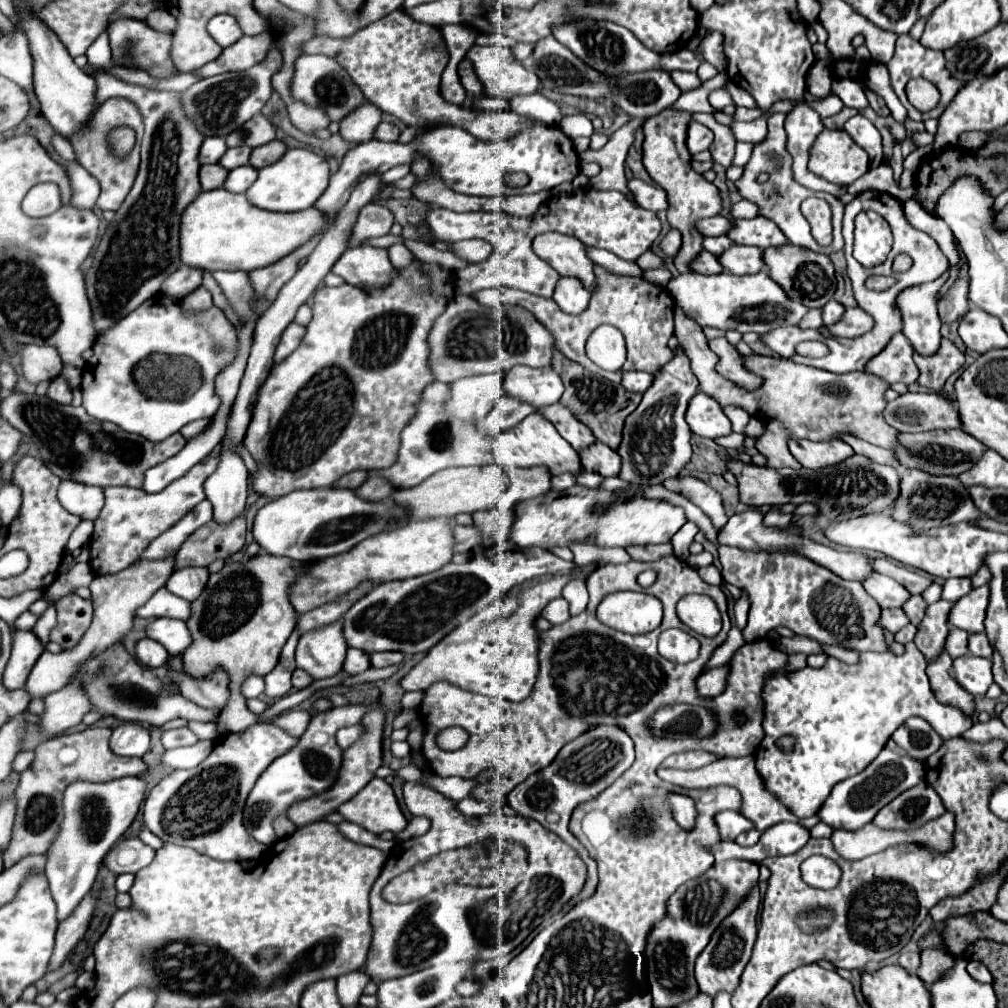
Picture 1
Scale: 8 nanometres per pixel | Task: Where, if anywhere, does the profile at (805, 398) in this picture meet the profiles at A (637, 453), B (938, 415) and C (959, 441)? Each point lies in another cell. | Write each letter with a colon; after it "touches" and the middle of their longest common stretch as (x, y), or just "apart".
A: touches (690, 365)
B: touches (887, 421)
C: touches (899, 439)

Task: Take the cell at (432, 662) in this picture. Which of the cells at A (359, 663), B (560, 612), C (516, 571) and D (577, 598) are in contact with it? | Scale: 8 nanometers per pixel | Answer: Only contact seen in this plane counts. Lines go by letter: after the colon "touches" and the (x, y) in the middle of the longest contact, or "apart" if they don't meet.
A: apart
B: touches (548, 603)
C: touches (531, 580)
D: touches (563, 587)

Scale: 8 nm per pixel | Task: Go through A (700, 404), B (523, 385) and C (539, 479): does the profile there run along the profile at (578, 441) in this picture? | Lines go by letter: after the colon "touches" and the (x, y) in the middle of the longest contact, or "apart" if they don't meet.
A: apart
B: touches (550, 404)
C: apart

